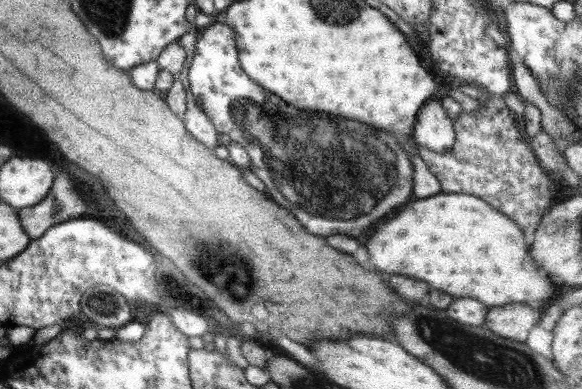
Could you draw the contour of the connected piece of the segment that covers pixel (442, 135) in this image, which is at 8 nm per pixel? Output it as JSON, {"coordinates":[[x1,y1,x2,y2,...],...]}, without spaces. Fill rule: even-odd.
{"coordinates":[[430,98,418,110,412,136,418,148,445,154,454,144,452,120,447,118,440,102]]}

